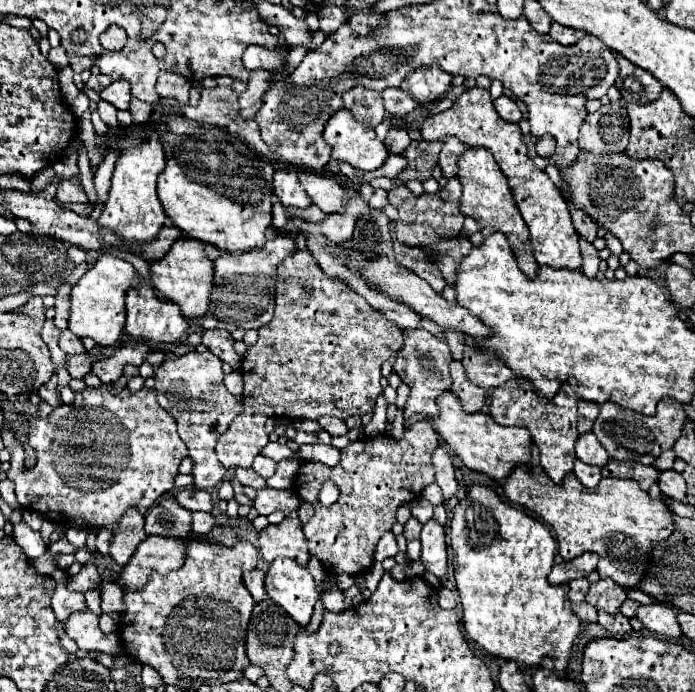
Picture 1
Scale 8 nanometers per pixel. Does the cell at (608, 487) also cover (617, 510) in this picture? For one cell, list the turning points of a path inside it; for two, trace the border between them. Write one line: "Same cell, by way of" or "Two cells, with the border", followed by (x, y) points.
Same cell, by way of (621, 498)

